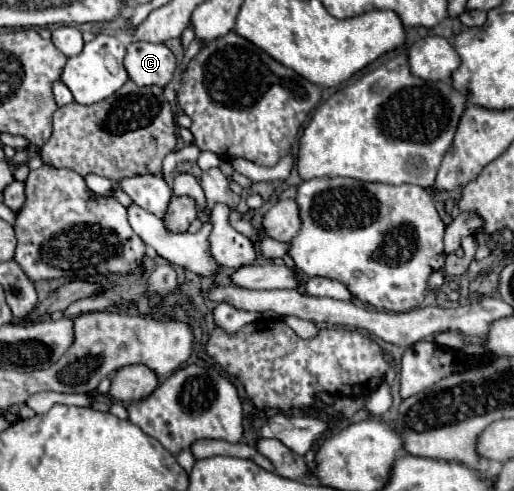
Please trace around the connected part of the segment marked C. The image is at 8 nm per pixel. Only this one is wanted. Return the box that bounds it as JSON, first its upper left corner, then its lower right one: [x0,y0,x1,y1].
[123,41,175,87]

